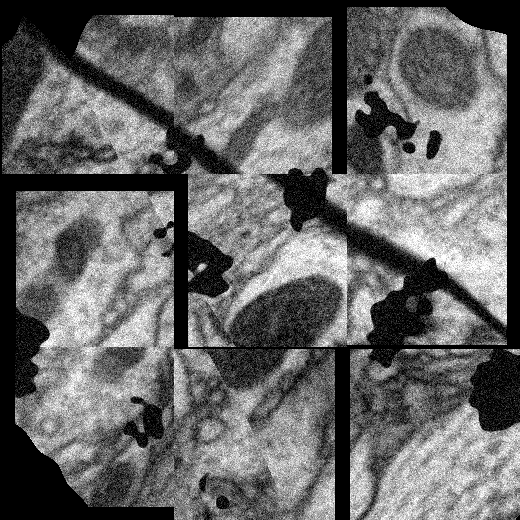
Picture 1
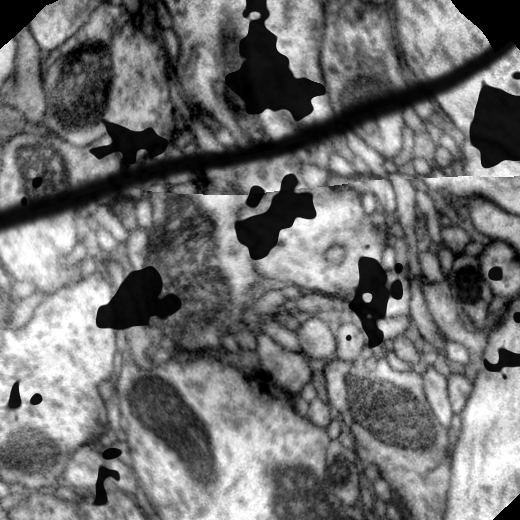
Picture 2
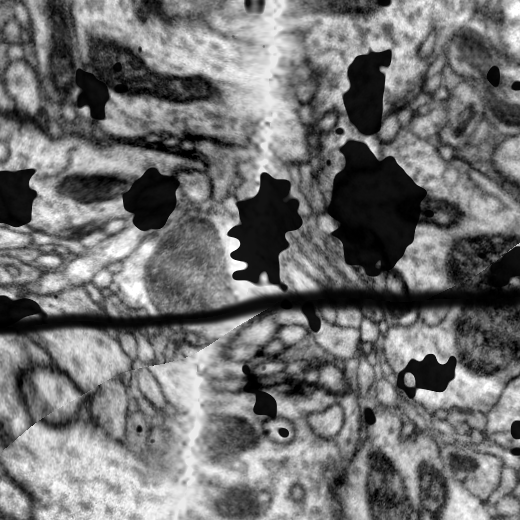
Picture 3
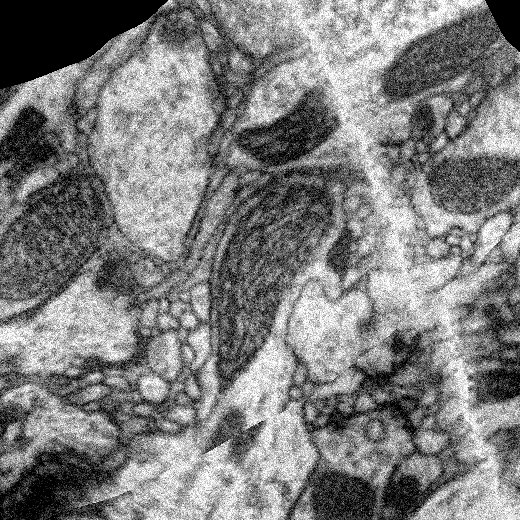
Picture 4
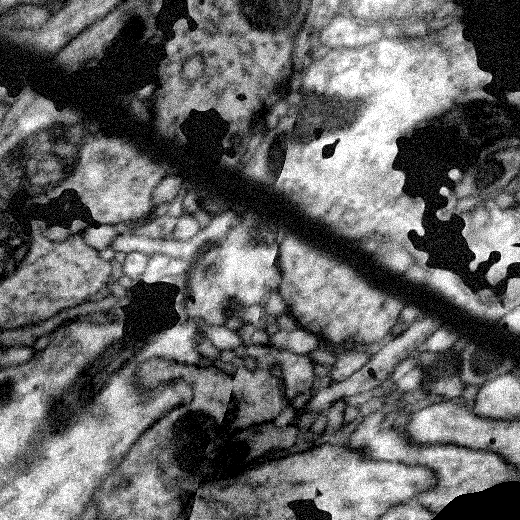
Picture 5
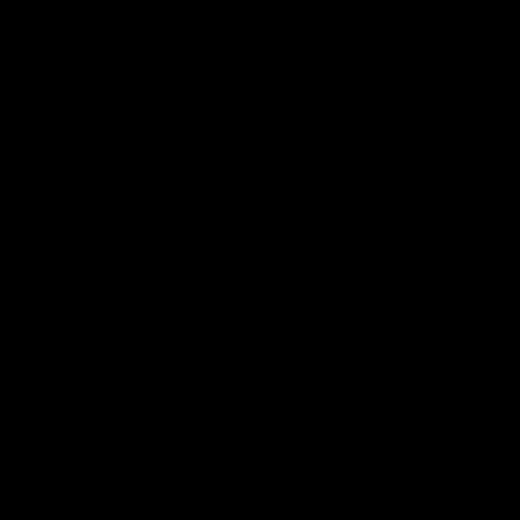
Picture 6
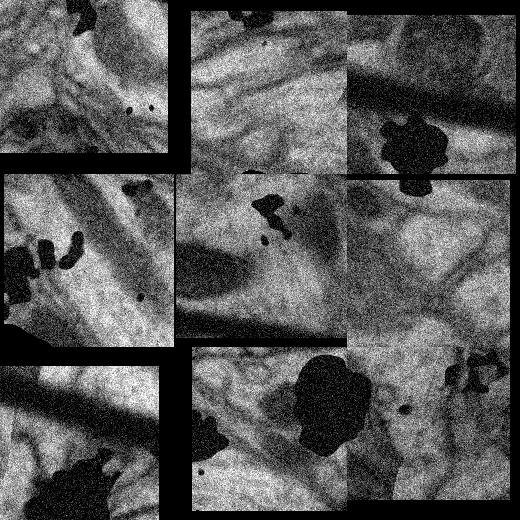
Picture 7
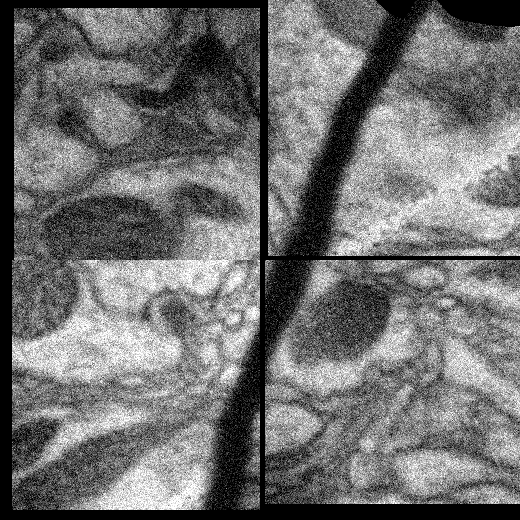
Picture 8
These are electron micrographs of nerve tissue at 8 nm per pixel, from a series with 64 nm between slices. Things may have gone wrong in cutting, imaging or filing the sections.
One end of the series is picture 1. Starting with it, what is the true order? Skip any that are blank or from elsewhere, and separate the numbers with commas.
1, 3, 8, 7, 5, 2, 4

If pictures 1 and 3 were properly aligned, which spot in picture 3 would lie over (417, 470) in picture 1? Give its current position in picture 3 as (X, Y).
(88, 474)

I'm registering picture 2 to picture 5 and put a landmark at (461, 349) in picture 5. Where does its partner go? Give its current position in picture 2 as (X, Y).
(449, 270)

